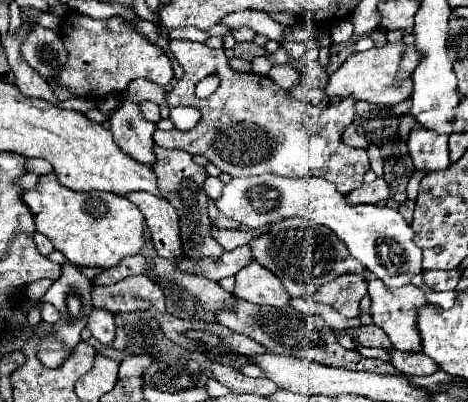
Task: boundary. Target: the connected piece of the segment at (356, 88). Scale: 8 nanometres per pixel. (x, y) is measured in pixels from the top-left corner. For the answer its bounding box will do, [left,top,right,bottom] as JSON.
[327,44,413,104]

